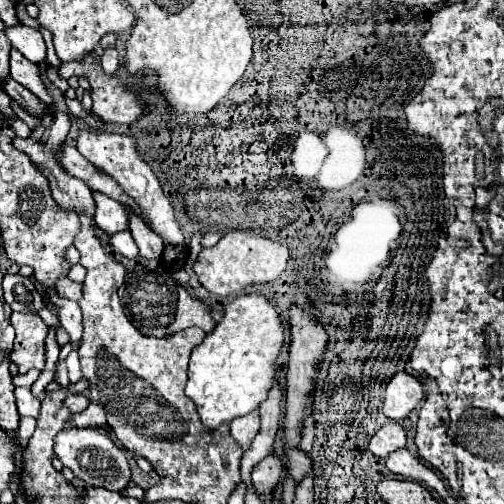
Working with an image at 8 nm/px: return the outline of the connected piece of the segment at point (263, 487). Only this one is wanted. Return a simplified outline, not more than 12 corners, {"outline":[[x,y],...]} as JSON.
{"outline":[[269,454],[255,466],[251,480],[257,494],[279,484],[283,460]]}

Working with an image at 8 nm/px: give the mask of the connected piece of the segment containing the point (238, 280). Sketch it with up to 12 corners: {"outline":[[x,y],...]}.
{"outline":[[231,230],[193,264],[211,294],[277,280],[285,244]]}

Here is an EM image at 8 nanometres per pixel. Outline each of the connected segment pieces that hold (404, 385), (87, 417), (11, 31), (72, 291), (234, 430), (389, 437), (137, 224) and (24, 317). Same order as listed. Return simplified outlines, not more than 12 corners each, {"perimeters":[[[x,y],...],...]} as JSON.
{"perimeters":[[[399,372],[387,384],[383,414],[403,420],[425,400],[421,382]],[[89,404],[81,414],[73,416],[77,428],[105,426],[105,410]],[[21,24],[7,28],[13,48],[33,64],[47,60],[39,30]],[[59,278],[55,290],[61,298],[83,296],[83,286],[69,278]],[[259,410],[235,418],[231,434],[247,450],[259,430]],[[387,422],[369,442],[379,458],[405,448],[405,430]],[[133,210],[131,234],[141,256],[161,264],[165,244]],[[13,312],[17,332],[9,360],[19,374],[45,366],[47,324]]]}

